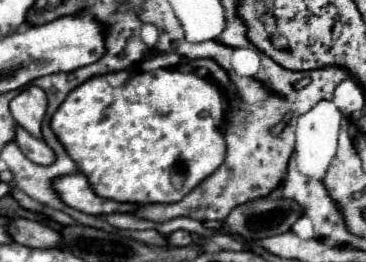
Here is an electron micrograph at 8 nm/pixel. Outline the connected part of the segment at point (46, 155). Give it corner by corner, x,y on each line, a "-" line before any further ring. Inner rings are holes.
18,127
18,139
16,145
22,149
22,153
32,159
38,165
52,165
56,161
54,151
40,139
34,139
28,131
24,131
22,127

